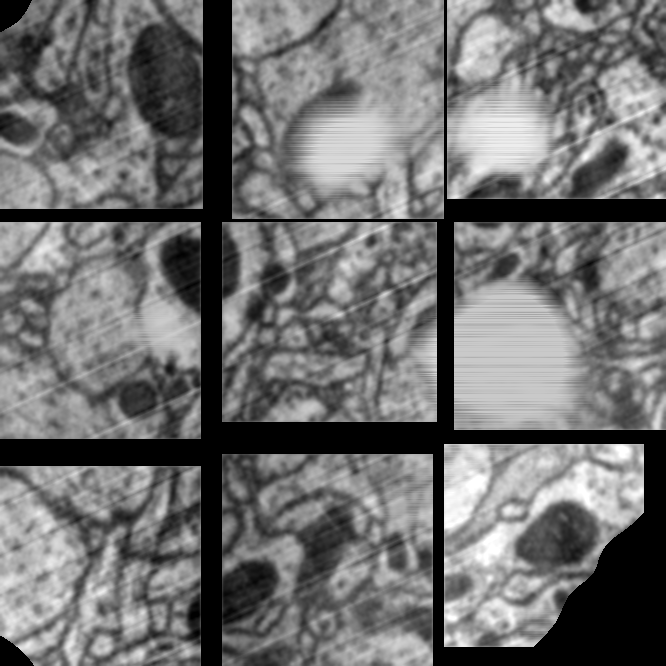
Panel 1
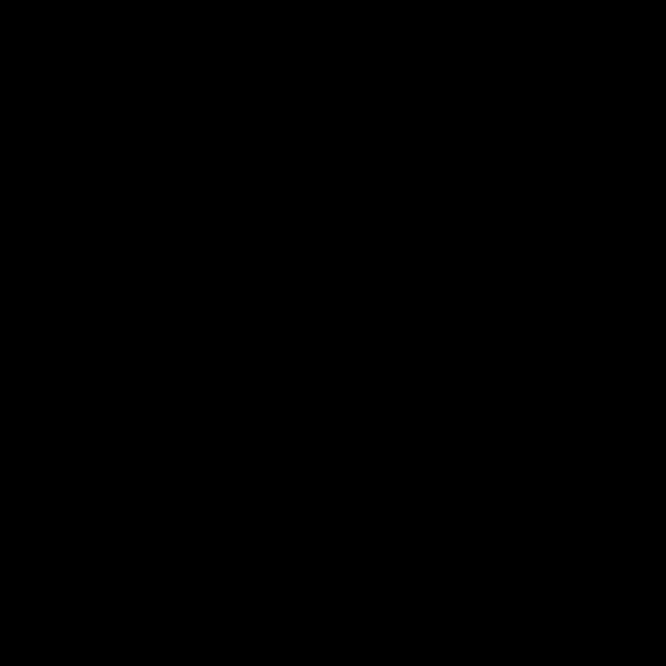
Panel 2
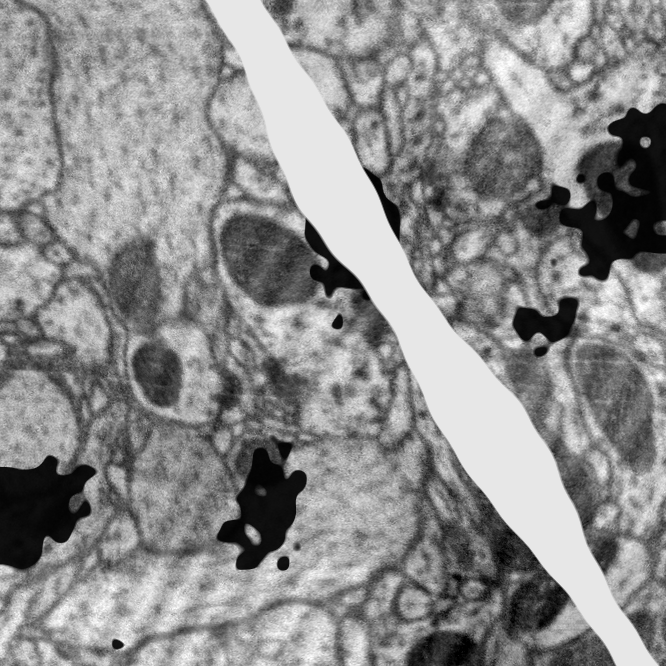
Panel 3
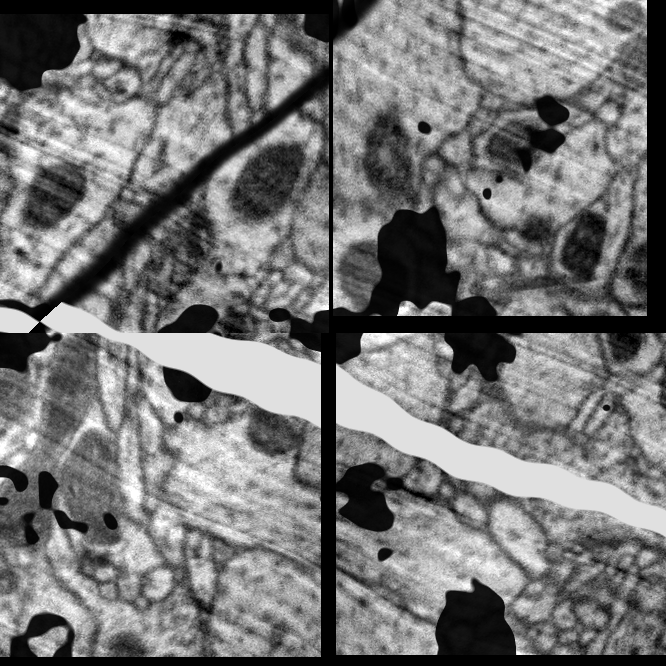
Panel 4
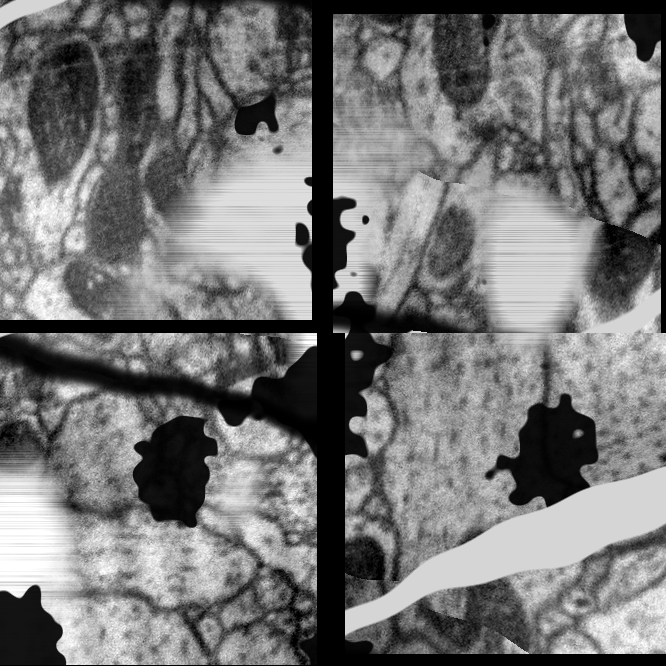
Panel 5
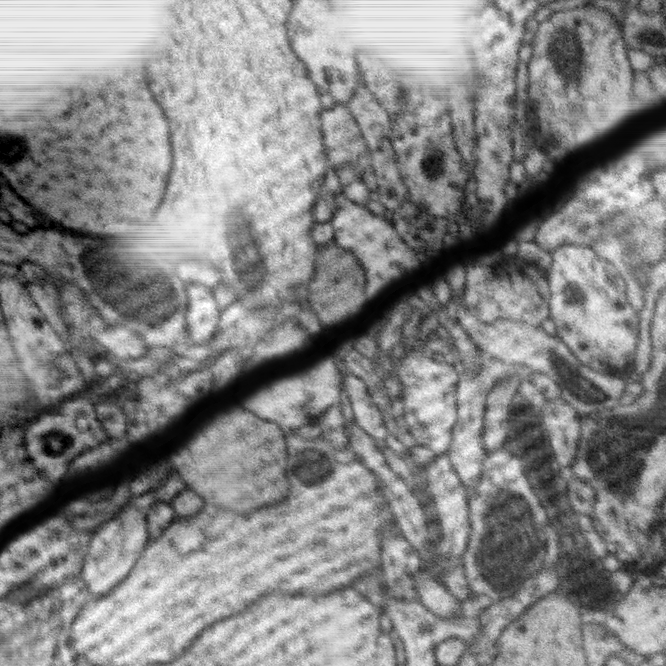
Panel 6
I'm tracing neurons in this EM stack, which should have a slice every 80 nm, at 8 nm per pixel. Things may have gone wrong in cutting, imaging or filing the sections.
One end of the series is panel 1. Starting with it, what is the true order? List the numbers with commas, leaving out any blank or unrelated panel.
1, 6, 4, 5, 3

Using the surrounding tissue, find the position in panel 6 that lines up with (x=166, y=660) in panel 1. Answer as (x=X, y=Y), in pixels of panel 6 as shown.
(x=506, y=623)

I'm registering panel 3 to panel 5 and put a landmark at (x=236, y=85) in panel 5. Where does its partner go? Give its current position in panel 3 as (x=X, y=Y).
(x=368, y=432)

